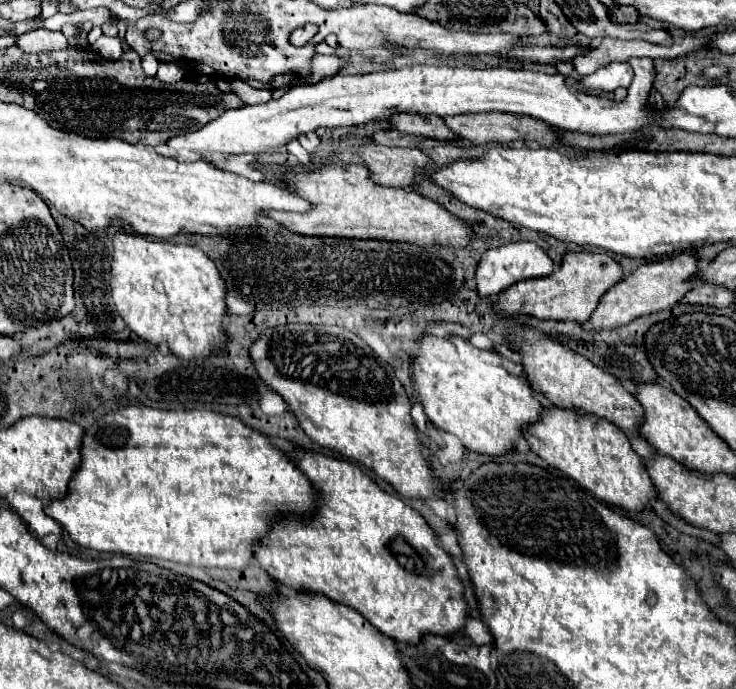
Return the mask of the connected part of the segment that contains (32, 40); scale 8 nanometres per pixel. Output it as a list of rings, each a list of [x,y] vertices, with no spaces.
[[[36,29],[36,31],[28,31],[20,37],[16,37],[16,47],[22,47],[22,51],[26,51],[26,53],[54,51],[54,49],[66,49],[68,39],[60,31]]]

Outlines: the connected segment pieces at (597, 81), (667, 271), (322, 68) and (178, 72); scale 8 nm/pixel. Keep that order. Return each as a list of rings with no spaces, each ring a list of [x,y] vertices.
[[[610,63],[592,75],[578,79],[578,85],[598,93],[612,93],[618,87],[628,87],[632,81],[632,67],[628,63]]]
[[[680,253],[676,257],[648,261],[648,263],[638,265],[628,277],[620,279],[616,285],[612,285],[602,295],[594,315],[590,315],[590,319],[586,323],[582,323],[582,327],[588,329],[588,331],[616,329],[616,327],[628,325],[630,321],[634,321],[642,315],[658,313],[658,311],[674,307],[684,297],[684,293],[690,291],[690,285],[686,283],[686,279],[696,275],[696,261],[698,261],[696,255]]]
[[[314,55],[312,59],[312,75],[304,79],[304,83],[320,81],[324,77],[336,75],[344,67],[344,61],[340,61],[336,55]]]
[[[160,63],[156,77],[164,83],[176,83],[186,77],[186,69],[182,69],[180,65],[172,65],[172,63]]]

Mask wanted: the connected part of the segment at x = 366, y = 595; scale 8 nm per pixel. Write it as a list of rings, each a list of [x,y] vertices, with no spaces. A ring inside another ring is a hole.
[[[298,449],[292,455],[294,463],[312,479],[320,491],[320,511],[312,519],[284,519],[254,547],[254,559],[266,573],[292,591],[322,593],[330,601],[348,605],[362,613],[378,631],[392,637],[396,643],[416,645],[426,635],[456,635],[464,633],[470,619],[470,607],[464,599],[464,585],[458,577],[452,557],[440,547],[434,529],[426,519],[408,507],[402,499],[382,491],[356,463],[326,457]]]

